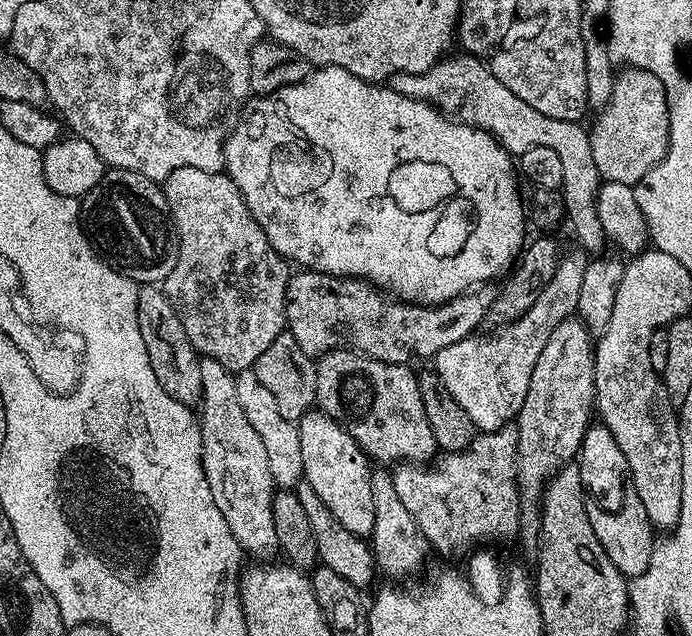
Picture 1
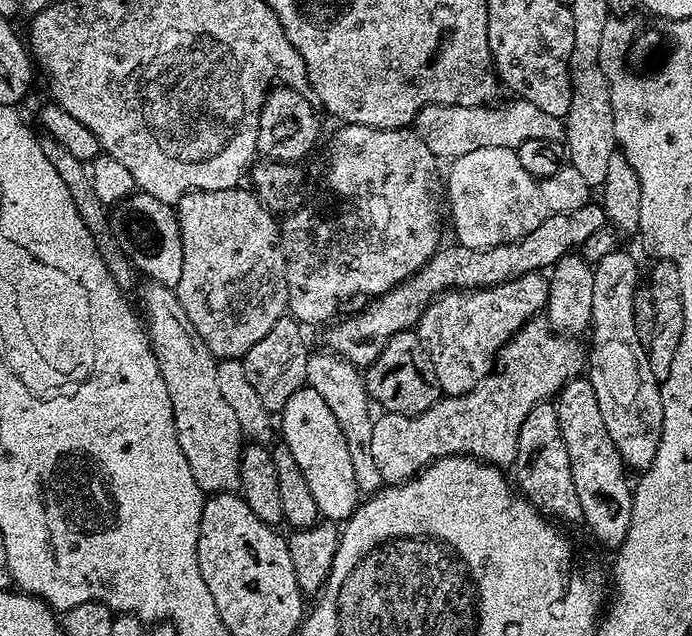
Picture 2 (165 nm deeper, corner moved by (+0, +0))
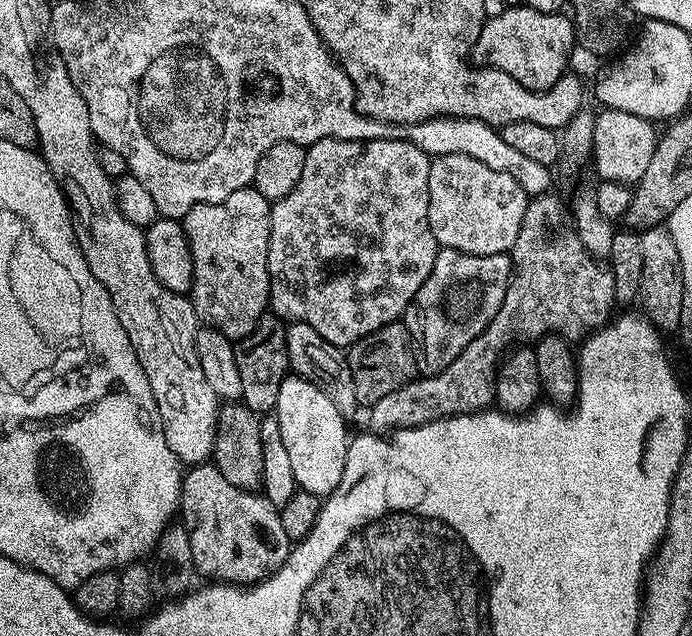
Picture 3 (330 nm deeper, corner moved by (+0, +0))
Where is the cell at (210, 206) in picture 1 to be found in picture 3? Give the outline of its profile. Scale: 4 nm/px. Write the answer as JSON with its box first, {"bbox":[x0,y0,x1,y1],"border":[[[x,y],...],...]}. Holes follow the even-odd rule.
{"bbox":[183,186,272,342],"border":[[[255,186],[234,190],[230,198],[217,204],[196,204],[183,218],[184,233],[194,262],[194,282],[190,299],[196,315],[209,328],[216,328],[223,336],[239,342],[256,329],[261,316],[269,307],[268,298],[268,243],[272,204]]]}

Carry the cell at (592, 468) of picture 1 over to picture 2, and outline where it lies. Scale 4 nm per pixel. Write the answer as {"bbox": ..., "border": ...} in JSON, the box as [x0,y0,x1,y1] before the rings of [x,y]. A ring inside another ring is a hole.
{"bbox":[554,378,633,550],"border":[[[573,378],[554,397],[558,426],[570,454],[570,474],[574,474],[574,490],[578,490],[580,515],[600,544],[609,550],[619,548],[630,530],[633,485],[624,477],[626,465],[614,438],[602,422],[594,386],[586,378]]]}

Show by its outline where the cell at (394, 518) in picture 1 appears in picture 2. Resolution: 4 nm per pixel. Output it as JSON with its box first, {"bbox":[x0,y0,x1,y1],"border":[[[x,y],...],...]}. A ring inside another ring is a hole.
{"bbox":[306,350,382,494],"border":[[[321,350],[309,355],[306,374],[307,387],[318,390],[318,395],[326,401],[326,406],[330,406],[330,414],[338,418],[338,430],[342,430],[342,438],[346,438],[346,450],[350,450],[350,463],[354,466],[354,482],[358,482],[358,490],[361,494],[379,492],[382,481],[378,465],[374,463],[374,454],[370,454],[370,442],[374,435],[374,411],[372,412],[373,405],[370,403],[361,369],[335,352]]]}

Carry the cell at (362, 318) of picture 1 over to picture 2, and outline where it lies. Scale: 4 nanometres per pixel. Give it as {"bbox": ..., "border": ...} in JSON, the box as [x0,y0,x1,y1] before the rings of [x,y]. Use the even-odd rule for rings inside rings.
{"bbox":[323,202,608,370],"border":[[[585,202],[581,208],[575,208],[569,212],[553,212],[536,230],[526,234],[521,240],[512,241],[509,244],[494,246],[490,249],[468,249],[460,243],[453,243],[453,248],[441,247],[417,272],[408,280],[404,280],[396,288],[391,288],[389,292],[383,292],[379,298],[372,298],[367,301],[368,306],[364,312],[357,316],[348,316],[337,319],[329,323],[323,329],[324,340],[327,351],[335,352],[338,356],[343,356],[357,368],[364,370],[368,365],[374,363],[378,354],[394,338],[394,334],[407,332],[415,329],[420,322],[420,315],[428,308],[429,304],[438,296],[443,296],[449,290],[471,290],[474,288],[493,288],[495,284],[501,284],[507,280],[516,280],[519,276],[525,276],[527,272],[538,272],[551,269],[553,264],[558,263],[563,256],[569,255],[573,250],[579,249],[580,245],[590,238],[590,234],[598,234],[608,224],[608,215],[604,212],[603,203]]]}

